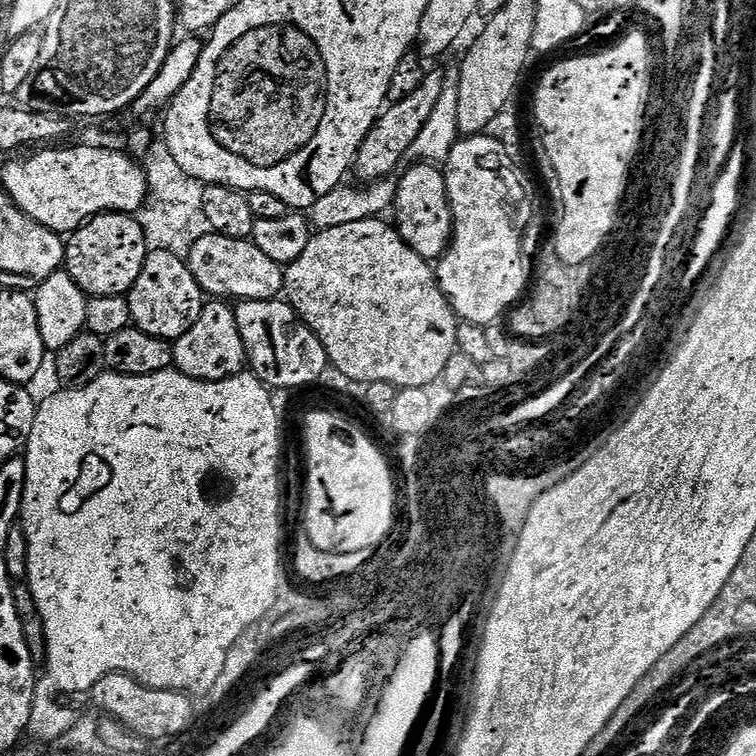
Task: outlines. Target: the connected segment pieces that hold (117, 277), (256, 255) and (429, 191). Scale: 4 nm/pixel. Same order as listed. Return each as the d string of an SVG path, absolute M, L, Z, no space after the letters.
M106 212L102 216L93 216L67 237L64 264L81 293L89 297L124 296L134 286L138 274L142 274L144 259L148 257L149 251L150 241L146 235L145 225L139 219L122 212Z
M209 231L192 244L186 255L188 269L194 274L198 286L212 298L224 302L241 300L275 300L284 291L284 268L269 255L262 254L251 239L224 237Z
M427 162L412 164L397 181L393 212L397 232L419 257L434 262L444 255L452 235L453 218L443 171L437 165Z

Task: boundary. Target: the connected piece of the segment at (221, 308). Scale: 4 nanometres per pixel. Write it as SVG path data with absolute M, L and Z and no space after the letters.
M224 302L205 303L198 322L172 344L172 362L175 371L195 380L225 380L245 371L246 357L235 311Z

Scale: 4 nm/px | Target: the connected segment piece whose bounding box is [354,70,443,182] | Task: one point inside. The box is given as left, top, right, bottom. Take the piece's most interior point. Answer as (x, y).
(397, 126)

